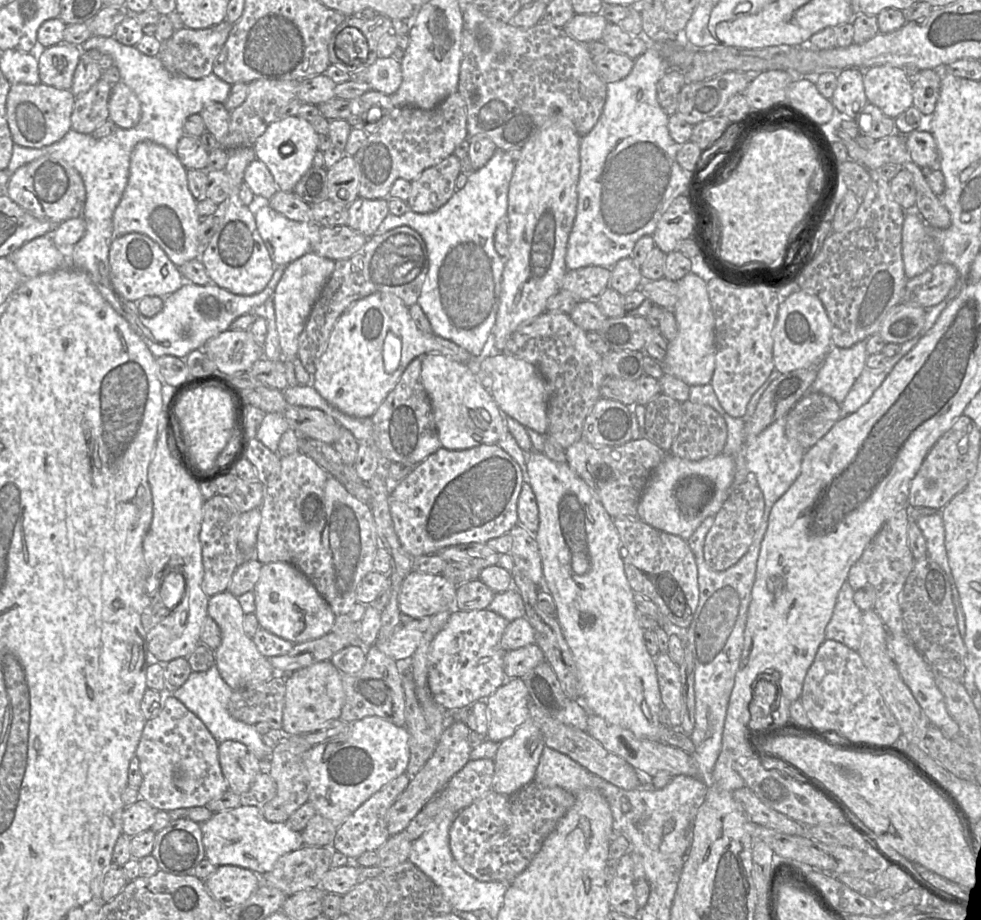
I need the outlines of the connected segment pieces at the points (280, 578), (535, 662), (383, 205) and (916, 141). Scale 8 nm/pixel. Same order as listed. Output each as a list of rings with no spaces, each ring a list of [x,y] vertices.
[[[286,562],[263,564],[254,588],[255,616],[259,626],[294,645],[320,638],[331,632],[337,617],[309,579]]]
[[[534,643],[507,651],[504,654],[503,669],[507,679],[521,678],[544,661],[544,653]]]
[[[358,197],[348,206],[347,225],[371,238],[388,214],[388,198],[365,199]]]
[[[914,130],[907,135],[911,160],[921,168],[939,169],[940,155],[936,141],[928,130]]]

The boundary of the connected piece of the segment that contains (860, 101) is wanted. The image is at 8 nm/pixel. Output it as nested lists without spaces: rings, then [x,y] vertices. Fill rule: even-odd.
[[[847,68],[838,72],[837,86],[830,101],[839,112],[855,118],[868,103],[863,75],[864,70],[858,68]]]

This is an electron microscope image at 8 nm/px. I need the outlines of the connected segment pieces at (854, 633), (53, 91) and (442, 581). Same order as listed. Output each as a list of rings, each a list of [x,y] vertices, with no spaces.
[[[847,582],[841,586],[825,629],[825,640],[835,640],[857,651],[862,635],[862,611],[854,602],[854,592]]]
[[[43,83],[11,84],[6,101],[6,118],[14,144],[42,148],[62,139],[71,130],[71,114],[76,97],[70,90]]]
[[[410,572],[401,584],[398,604],[401,614],[412,619],[453,611],[457,586],[443,575]]]

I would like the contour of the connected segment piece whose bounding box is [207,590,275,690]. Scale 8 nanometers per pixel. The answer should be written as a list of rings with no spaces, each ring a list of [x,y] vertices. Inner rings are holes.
[[[227,590],[211,596],[208,599],[208,616],[219,626],[221,643],[214,650],[215,665],[222,679],[234,690],[262,684],[274,676],[275,669],[268,658],[262,655],[252,637],[243,629],[244,613],[236,596]]]

